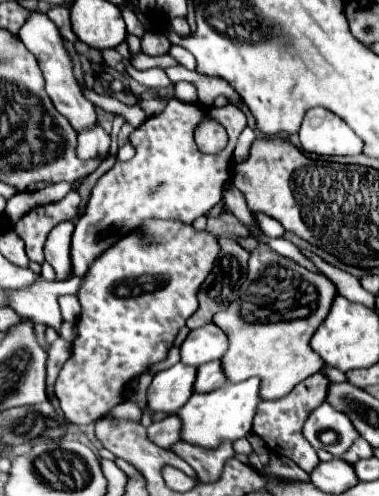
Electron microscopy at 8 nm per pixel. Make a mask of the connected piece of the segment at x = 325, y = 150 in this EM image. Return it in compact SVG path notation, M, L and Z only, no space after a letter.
M321 107L307 111L299 129L299 141L307 153L317 155L359 155L363 151L363 141L353 129L341 117Z

